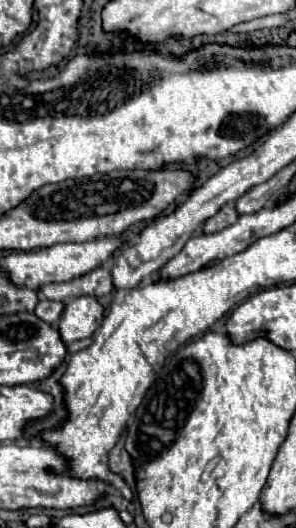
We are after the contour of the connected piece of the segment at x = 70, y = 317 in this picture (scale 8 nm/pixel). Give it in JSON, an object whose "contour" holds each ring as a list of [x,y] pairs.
{"contour":[[[76,297],[66,303],[58,323],[58,331],[64,343],[72,343],[84,337],[92,337],[104,321],[104,307],[96,297]]]}

